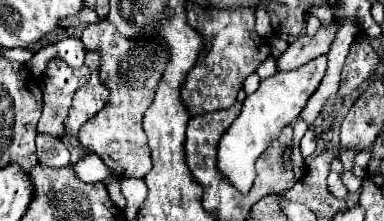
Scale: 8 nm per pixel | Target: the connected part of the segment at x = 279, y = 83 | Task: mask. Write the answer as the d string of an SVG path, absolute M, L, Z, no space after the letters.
M318 56L312 62L300 66L298 70L274 74L262 80L260 88L254 94L246 96L240 116L230 124L226 134L222 134L216 156L216 166L220 174L228 178L230 184L234 184L240 192L248 192L252 188L252 182L256 178L254 162L272 144L272 140L278 138L282 128L298 118L312 92L318 88L324 72L326 72L326 56Z

